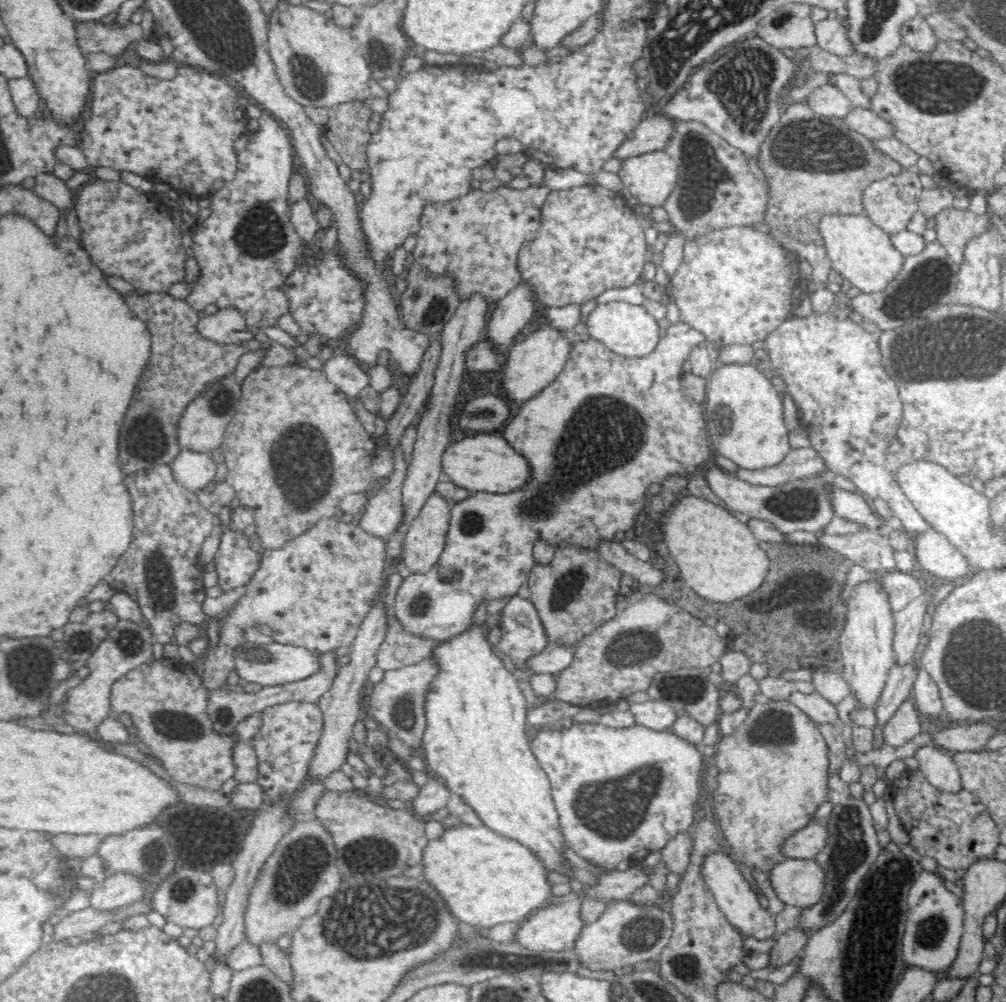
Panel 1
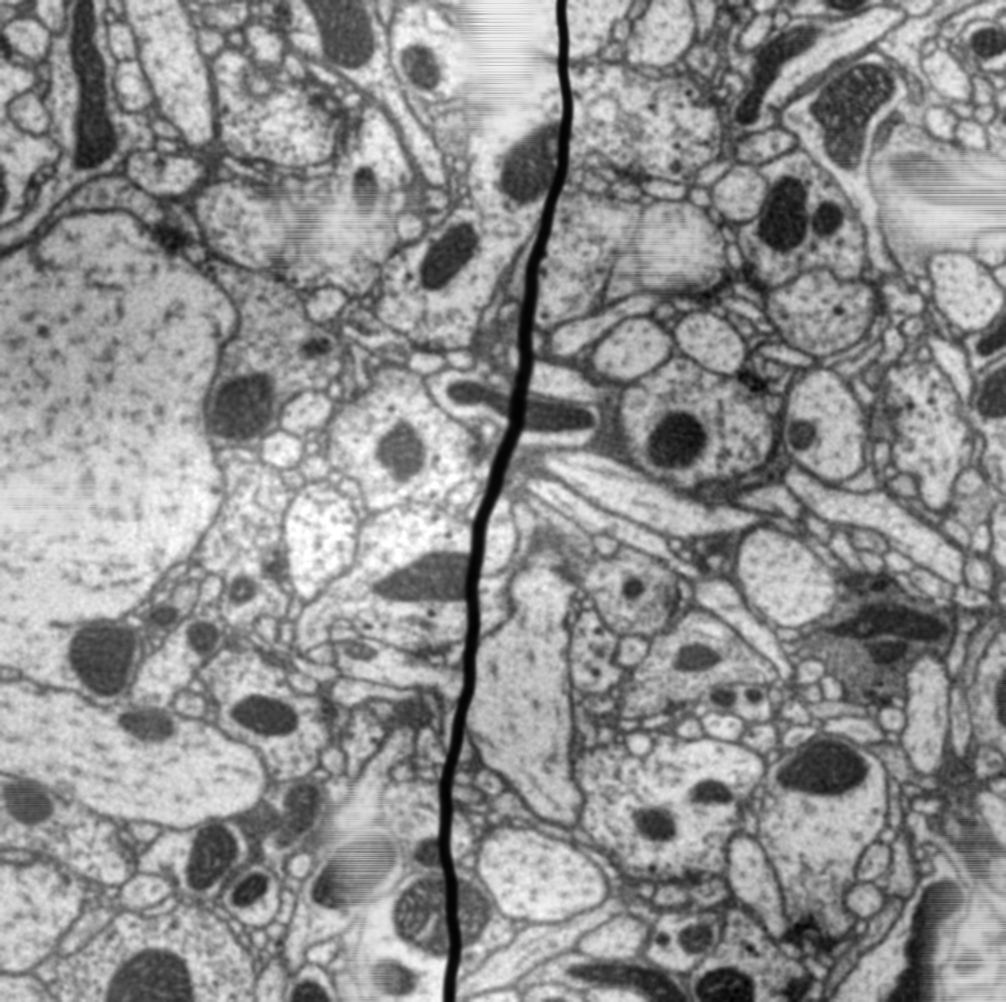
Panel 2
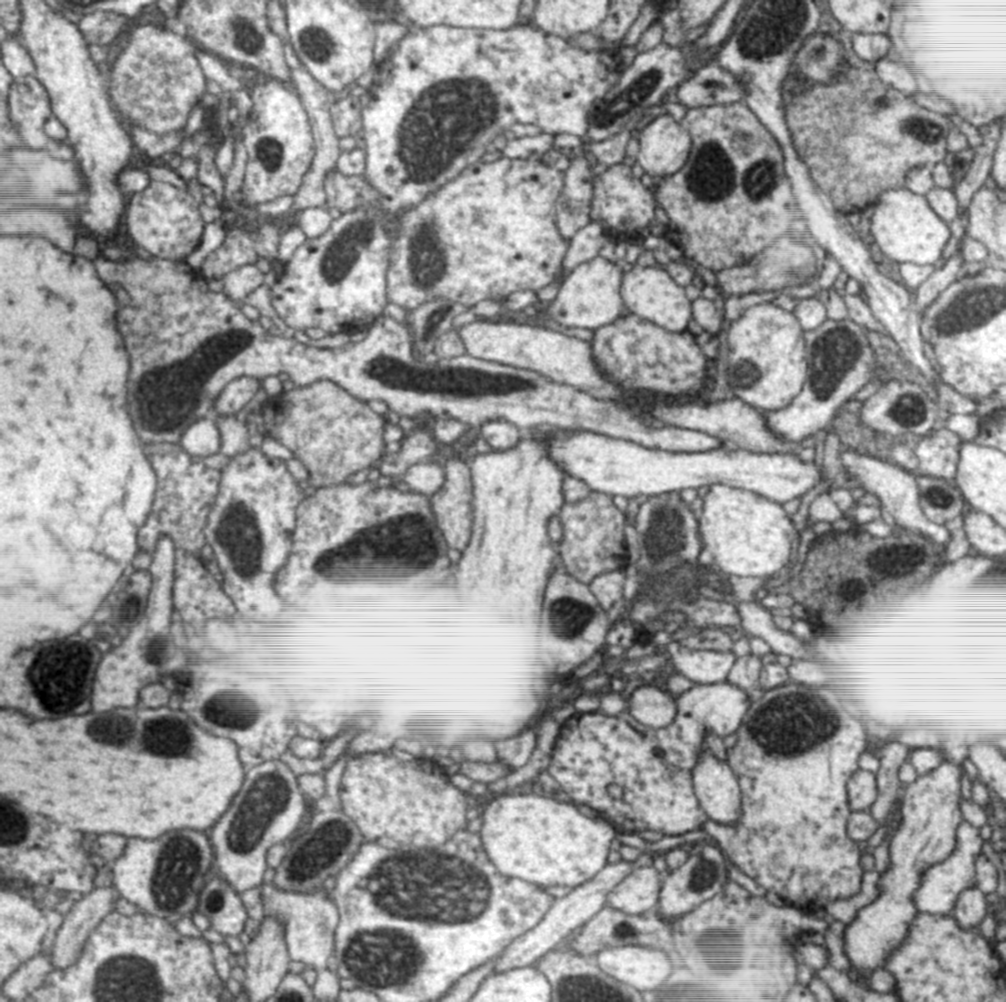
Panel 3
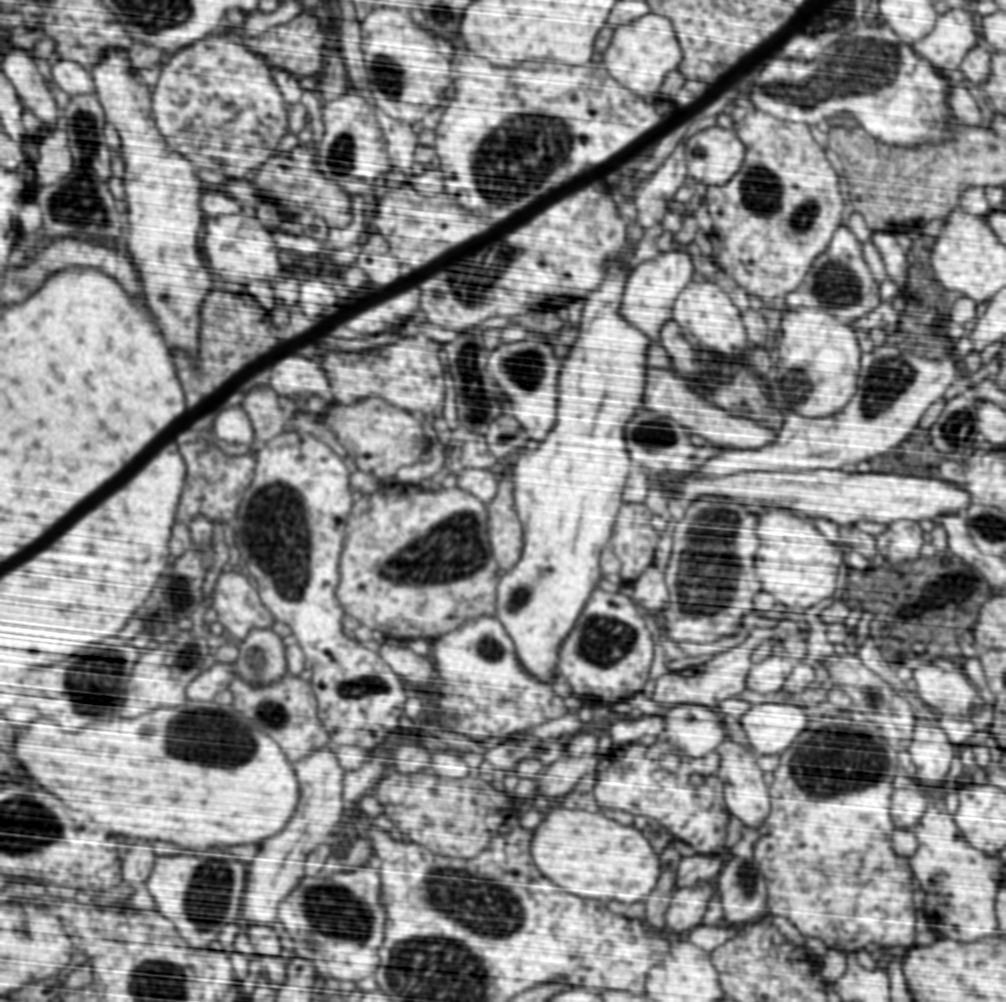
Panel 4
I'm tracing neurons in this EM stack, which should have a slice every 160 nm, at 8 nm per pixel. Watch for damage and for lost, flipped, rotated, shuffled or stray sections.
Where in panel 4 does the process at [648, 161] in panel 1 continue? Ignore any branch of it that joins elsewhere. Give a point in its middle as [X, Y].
[712, 158]

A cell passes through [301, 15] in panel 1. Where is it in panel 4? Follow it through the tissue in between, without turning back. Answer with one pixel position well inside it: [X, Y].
[408, 76]

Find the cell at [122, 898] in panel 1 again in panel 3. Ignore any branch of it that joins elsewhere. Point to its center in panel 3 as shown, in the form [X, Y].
[99, 903]

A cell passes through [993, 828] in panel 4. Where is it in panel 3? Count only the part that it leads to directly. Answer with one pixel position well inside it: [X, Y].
[932, 805]

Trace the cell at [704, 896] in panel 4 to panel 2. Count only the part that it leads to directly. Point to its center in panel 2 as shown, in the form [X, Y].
[624, 937]

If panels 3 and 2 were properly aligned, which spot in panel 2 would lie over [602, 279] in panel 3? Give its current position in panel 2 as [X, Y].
[676, 328]

